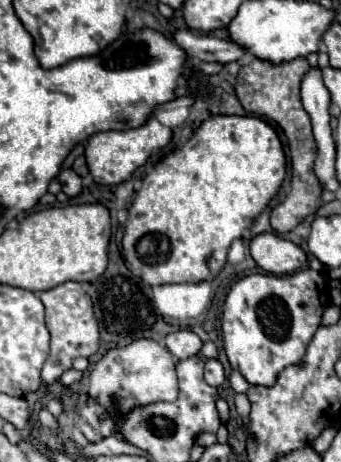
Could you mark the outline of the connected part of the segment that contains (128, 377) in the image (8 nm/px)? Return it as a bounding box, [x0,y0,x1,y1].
[85,340,179,416]

